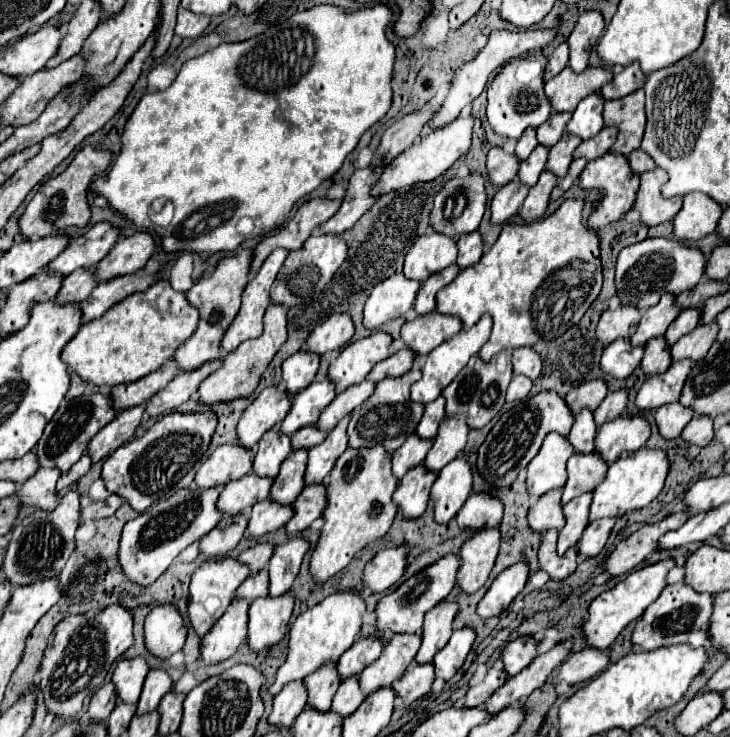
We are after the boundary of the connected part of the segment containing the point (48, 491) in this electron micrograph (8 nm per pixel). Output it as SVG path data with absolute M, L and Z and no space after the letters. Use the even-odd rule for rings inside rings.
M40 469L32 479L28 479L20 489L18 497L24 505L34 505L38 509L52 511L58 505L58 495L56 495L56 481L60 479L62 471L54 469Z

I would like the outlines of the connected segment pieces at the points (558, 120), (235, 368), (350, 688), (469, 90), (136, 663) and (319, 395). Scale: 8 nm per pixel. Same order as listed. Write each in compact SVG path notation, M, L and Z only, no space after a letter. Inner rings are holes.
M552 113L550 119L546 123L542 123L542 127L536 129L538 135L538 143L544 147L552 147L560 141L560 137L564 135L566 123L570 121L570 113Z
M272 303L264 315L264 333L256 339L250 339L246 343L242 343L238 349L234 349L232 353L228 353L224 357L224 365L220 369L216 369L214 373L210 373L206 377L206 381L202 381L198 393L200 393L200 401L206 405L218 403L218 401L230 401L230 399L238 399L238 397L248 397L254 393L260 375L266 371L266 367L270 365L272 357L276 355L276 351L280 349L280 345L288 339L288 319L286 319L286 307Z
M350 677L350 679L340 683L330 711L334 711L336 715L340 715L344 719L344 717L352 715L360 707L362 701L364 701L364 695L358 687L358 677Z
M526 29L526 31L492 31L490 33L490 39L486 43L486 47L482 49L482 53L472 59L470 63L466 63L464 67L460 67L454 75L454 87L452 91L446 95L442 107L438 109L438 113L434 115L434 119L428 123L430 127L442 127L446 123L450 123L452 119L456 119L482 91L484 91L484 85L488 83L490 75L496 73L498 69L502 69L508 61L516 59L516 57L522 57L524 53L528 51L540 51L542 47L550 45L552 41L556 39L556 29Z
M144 657L120 661L112 675L112 683L116 687L116 697L122 703L138 703L142 683L146 679L148 665Z
M326 377L322 381L314 381L312 385L308 385L304 391L294 395L292 401L292 409L286 415L286 419L280 425L280 431L284 435L292 435L294 431L306 427L306 425L314 425L316 419L320 417L322 409L336 397L334 391L334 383Z

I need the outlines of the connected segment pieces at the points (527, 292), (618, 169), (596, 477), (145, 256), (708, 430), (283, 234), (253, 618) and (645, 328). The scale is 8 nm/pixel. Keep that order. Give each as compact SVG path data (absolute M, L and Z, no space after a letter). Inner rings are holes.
M566 199L560 209L542 221L504 225L498 241L482 259L466 267L466 271L460 271L458 277L436 295L436 311L462 319L464 329L470 329L482 315L492 315L492 335L478 353L482 361L490 361L504 349L534 347L540 341L538 335L534 335L530 307L534 291L542 287L546 275L554 275L554 271L566 267L566 263L594 263L594 267L598 267L598 237L582 223L582 205L584 201L580 199Z
M606 153L606 155L602 155L602 159L588 161L588 165L584 167L584 171L582 171L580 179L578 179L578 185L582 189L588 189L588 191L590 189L602 191L596 207L590 211L588 225L592 229L604 229L604 227L620 221L634 205L634 199L636 199L636 193L638 193L638 183L640 183L640 177L630 169L628 159L622 157L622 155Z
M596 453L588 455L572 455L568 459L568 481L562 491L562 505L566 505L570 499L592 493L598 483L606 477L608 465L598 457Z
M138 231L130 237L118 239L110 253L96 265L96 275L100 281L108 281L120 275L134 273L148 263L154 249L154 237L146 231Z
M694 415L694 419L684 427L682 439L686 443L698 445L698 447L706 447L714 439L712 419L710 417L704 417L704 415Z
M310 199L306 201L298 213L286 223L286 227L282 227L276 235L266 237L254 251L254 259L252 259L252 273L258 273L258 267L264 263L264 259L276 249L276 247L284 247L284 249L298 249L302 247L302 243L306 243L306 239L312 235L312 231L322 225L324 221L328 221L340 207L342 199Z
M290 593L276 599L262 597L250 605L248 641L246 641L250 651L260 653L284 641L292 607L294 607L294 599Z
M666 293L662 295L662 299L644 311L636 333L630 337L630 343L634 347L642 347L646 345L646 341L654 339L654 337L662 337L668 329L668 325L678 317L678 309L674 307L674 295Z

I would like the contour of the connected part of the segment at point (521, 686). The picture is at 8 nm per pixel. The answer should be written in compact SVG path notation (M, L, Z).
M566 639L566 641L558 643L556 647L548 649L546 653L538 655L526 669L522 669L522 673L510 677L506 681L506 685L500 687L486 701L484 709L488 709L492 715L496 715L504 707L526 699L534 689L542 687L546 683L546 679L550 677L550 673L558 667L558 663L562 663L562 659L566 659L566 655L572 651L572 641L574 639Z

